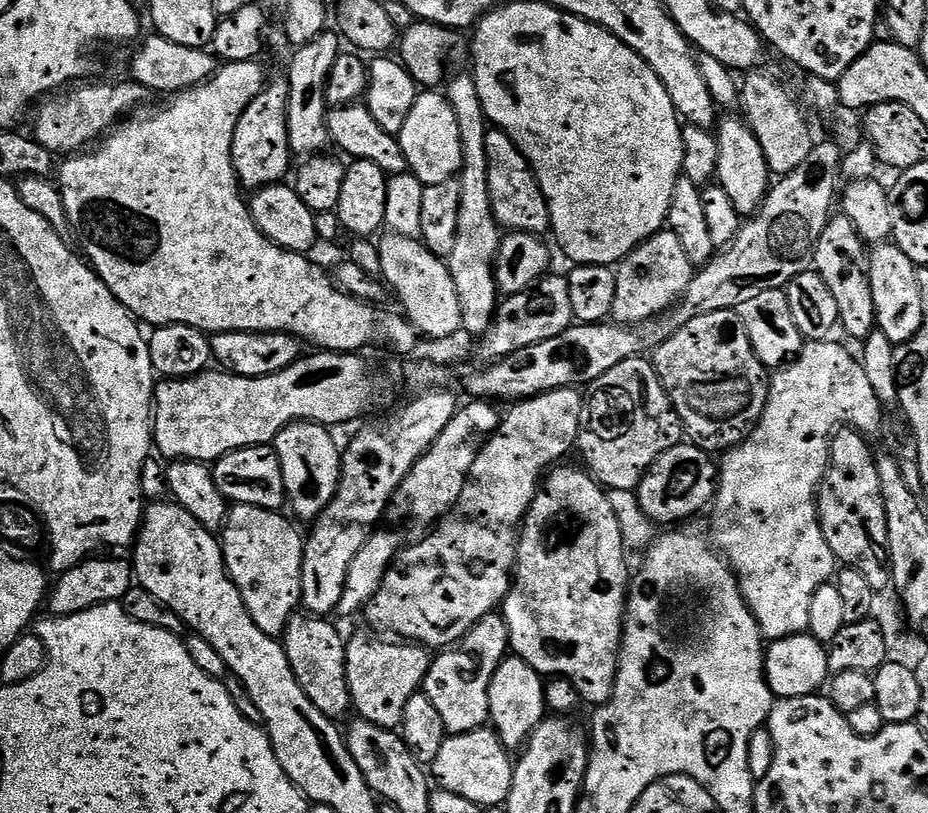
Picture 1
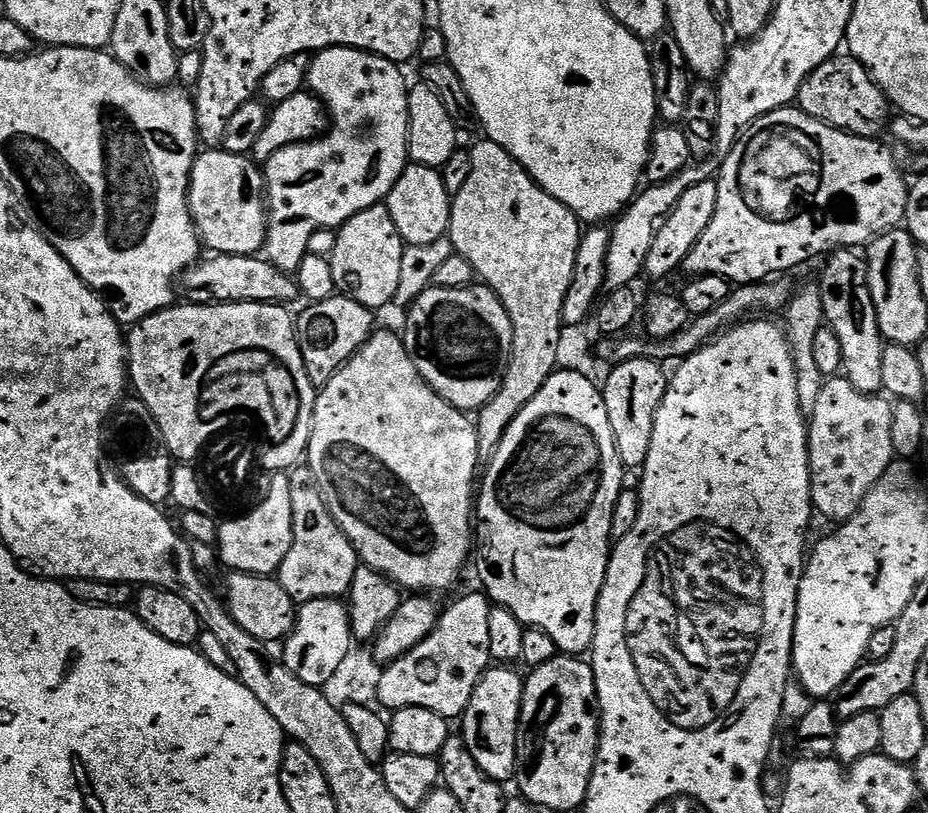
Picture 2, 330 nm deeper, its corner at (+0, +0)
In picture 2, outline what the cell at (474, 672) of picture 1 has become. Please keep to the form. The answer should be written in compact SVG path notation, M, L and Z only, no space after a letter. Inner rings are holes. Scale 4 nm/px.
M483 591L468 592L439 613L434 630L402 658L387 665L378 683L381 709L395 710L422 706L452 722L463 717L470 698L493 663L490 654L490 614L493 605Z

